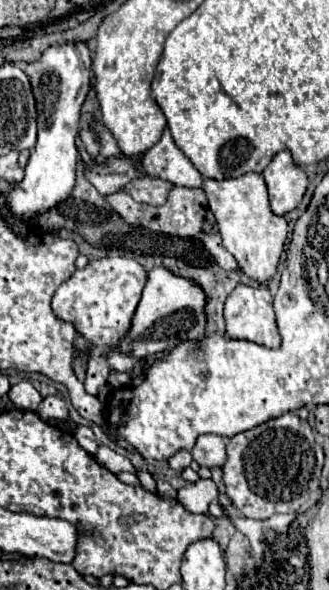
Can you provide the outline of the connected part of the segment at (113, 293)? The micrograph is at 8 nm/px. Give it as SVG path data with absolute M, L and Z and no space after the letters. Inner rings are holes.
M109 257L97 259L89 263L85 269L77 269L53 295L51 307L57 317L75 325L75 329L93 343L93 351L89 355L85 391L89 395L97 395L103 385L107 385L107 375L111 371L133 371L133 365L139 361L135 357L121 355L117 351L119 339L129 331L131 317L139 303L141 291L147 283L145 269L127 257Z

